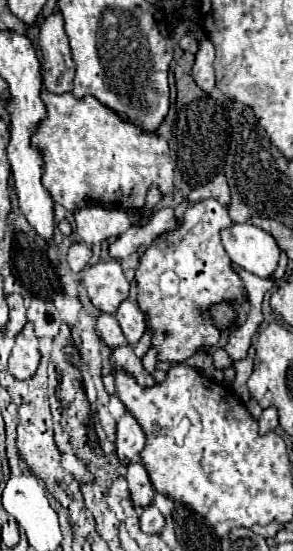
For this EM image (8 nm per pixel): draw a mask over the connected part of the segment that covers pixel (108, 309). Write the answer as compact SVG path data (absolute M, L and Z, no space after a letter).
M116 259L110 261L98 261L96 265L84 269L84 285L88 291L88 297L92 301L92 305L102 311L102 313L116 313L118 305L128 297L130 293L130 283L122 271L122 265Z

